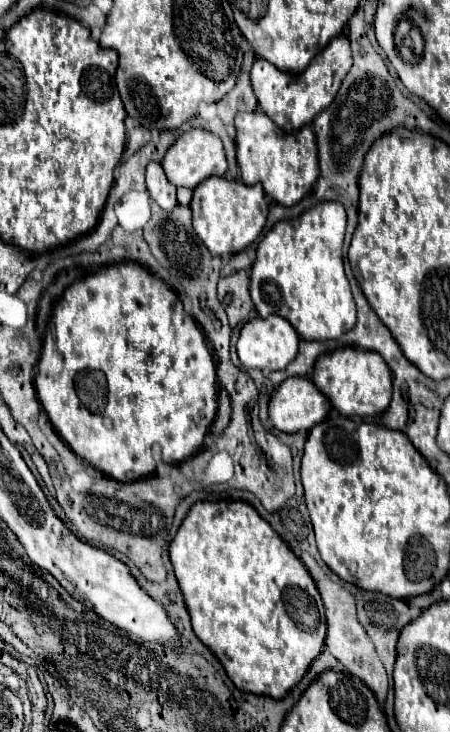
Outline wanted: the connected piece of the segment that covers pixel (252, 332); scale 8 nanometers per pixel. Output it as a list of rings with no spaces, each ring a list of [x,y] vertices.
[[[270,315],[266,319],[256,317],[252,321],[248,321],[242,331],[240,331],[240,339],[236,343],[236,351],[238,351],[238,359],[246,369],[260,369],[260,371],[280,371],[284,369],[298,353],[298,333],[296,329],[284,319],[284,317],[276,317]]]

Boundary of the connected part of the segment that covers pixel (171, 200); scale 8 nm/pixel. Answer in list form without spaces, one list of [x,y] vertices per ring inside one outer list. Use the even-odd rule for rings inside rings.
[[[148,163],[146,167],[146,187],[150,197],[164,209],[170,211],[176,207],[176,187],[166,179],[160,163]]]

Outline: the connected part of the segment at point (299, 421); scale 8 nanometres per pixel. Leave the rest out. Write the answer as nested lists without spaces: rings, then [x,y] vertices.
[[[306,377],[286,379],[270,397],[268,415],[272,425],[284,433],[310,431],[330,411],[328,397]]]

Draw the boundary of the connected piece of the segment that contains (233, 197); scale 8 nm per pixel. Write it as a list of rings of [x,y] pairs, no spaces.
[[[226,177],[204,179],[192,195],[192,227],[196,235],[204,241],[210,253],[218,257],[228,257],[246,249],[262,231],[268,215],[268,203],[262,185],[244,185],[240,181],[230,181]]]

